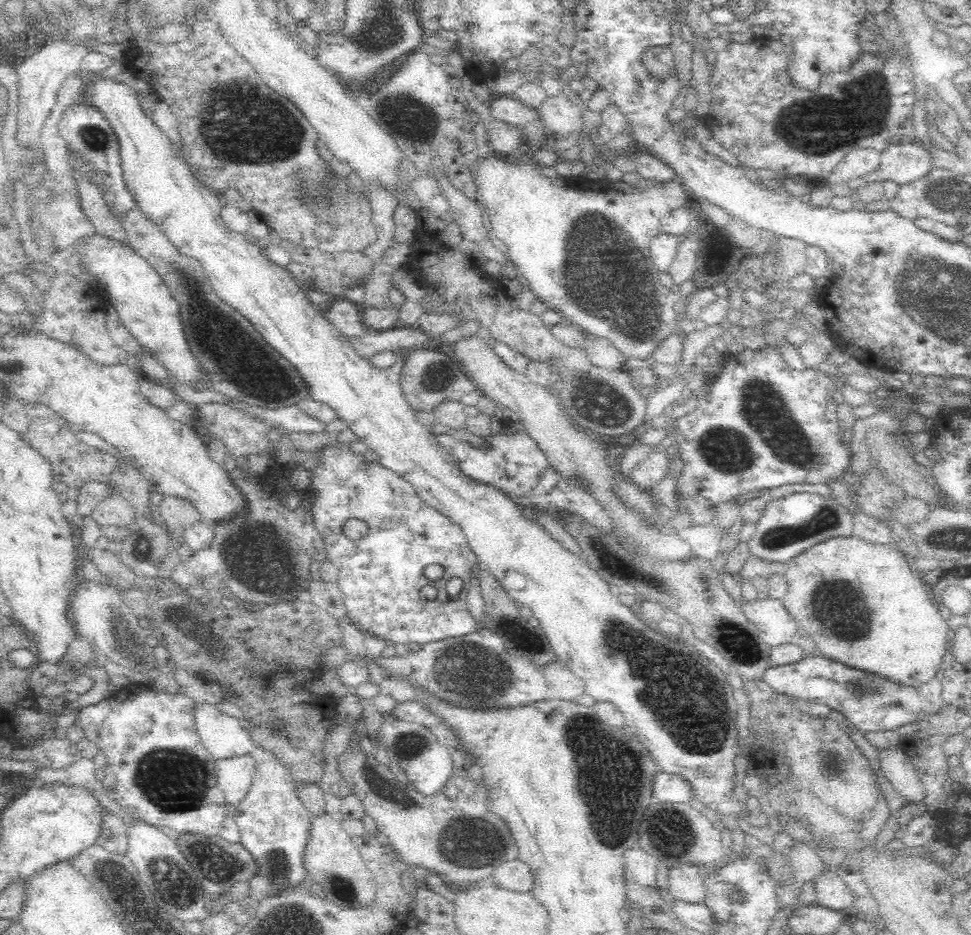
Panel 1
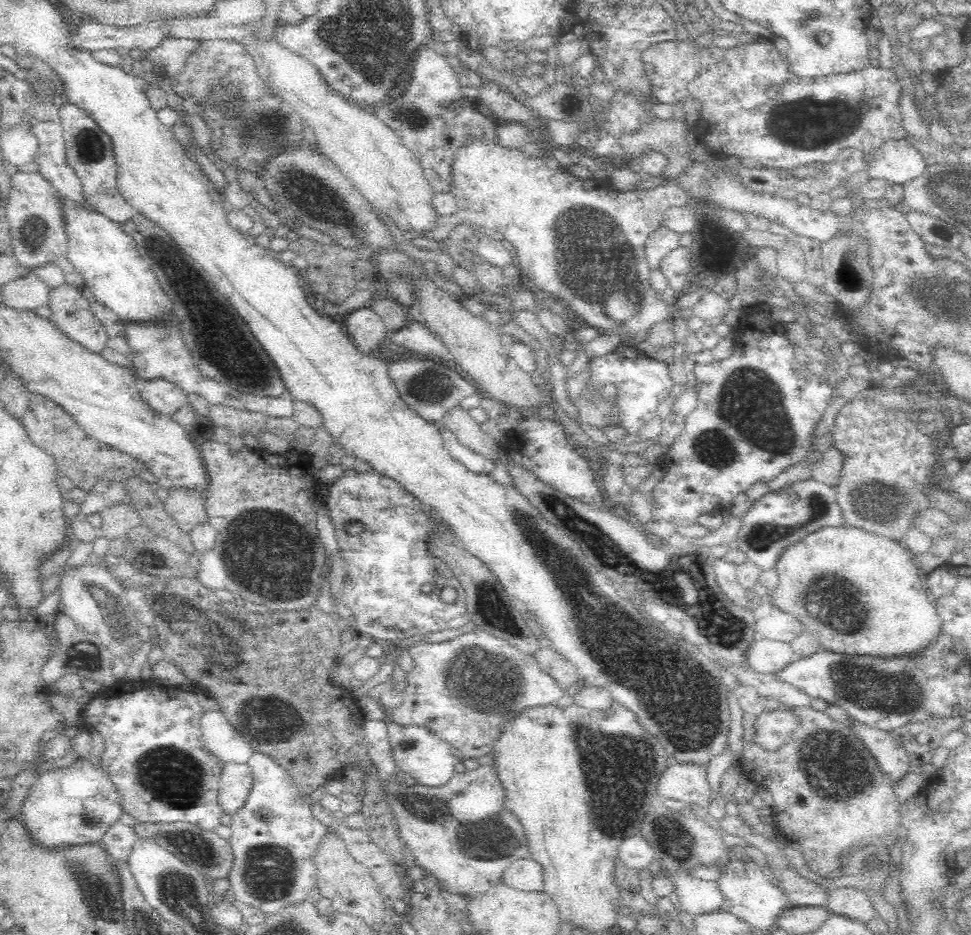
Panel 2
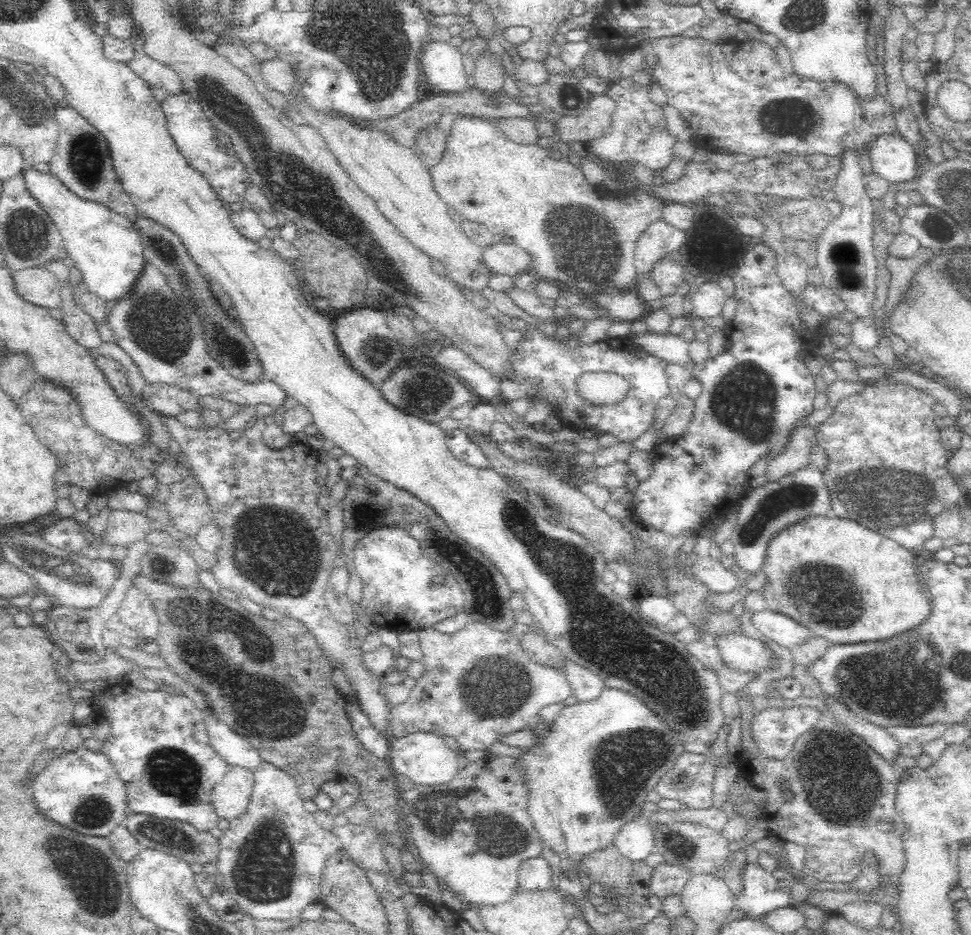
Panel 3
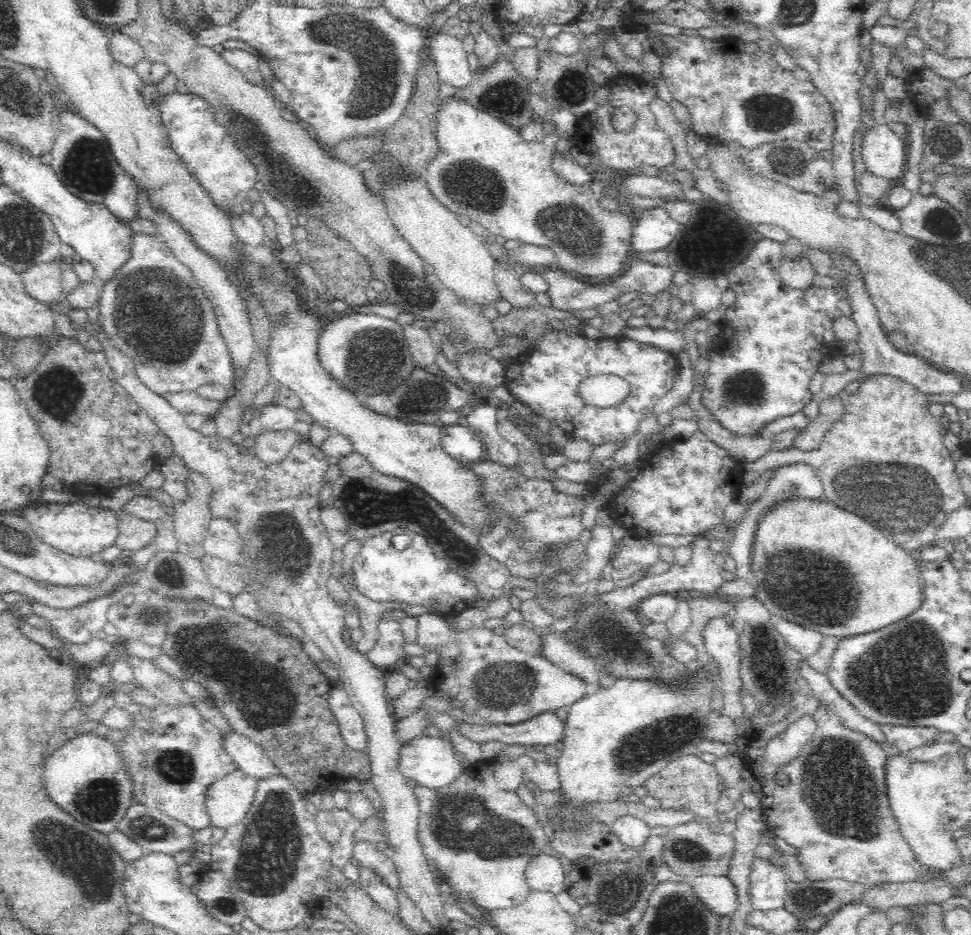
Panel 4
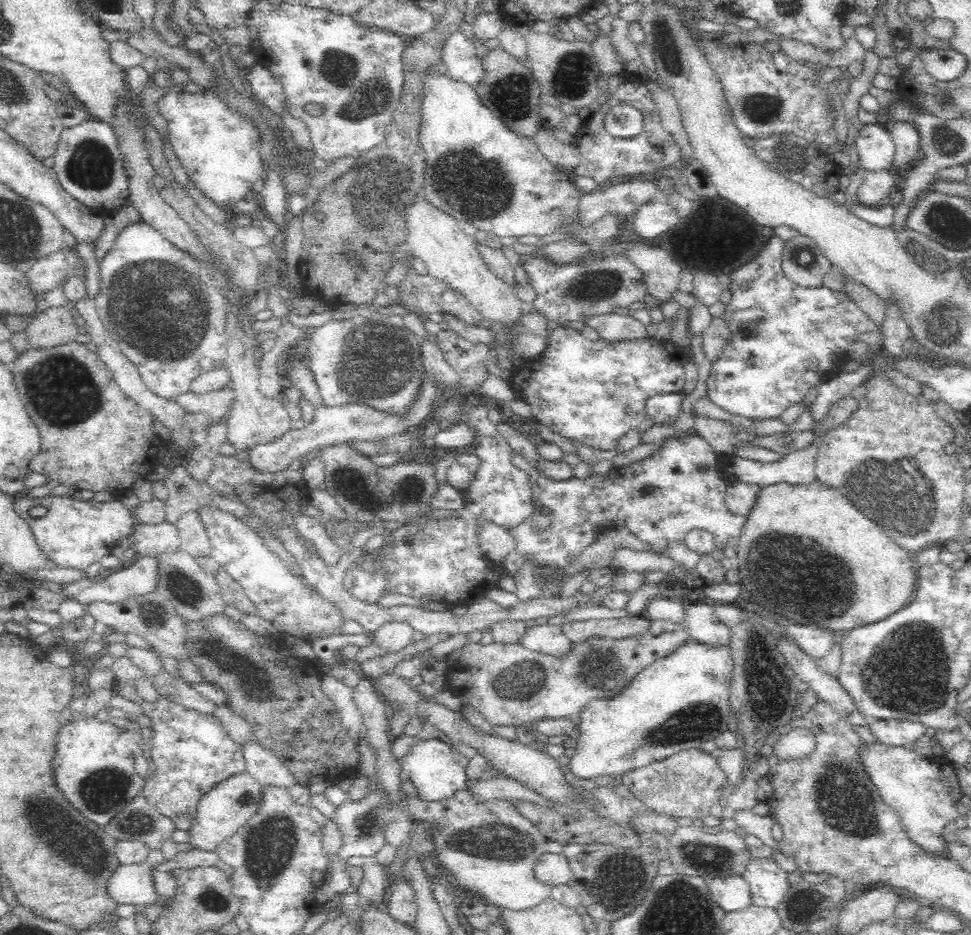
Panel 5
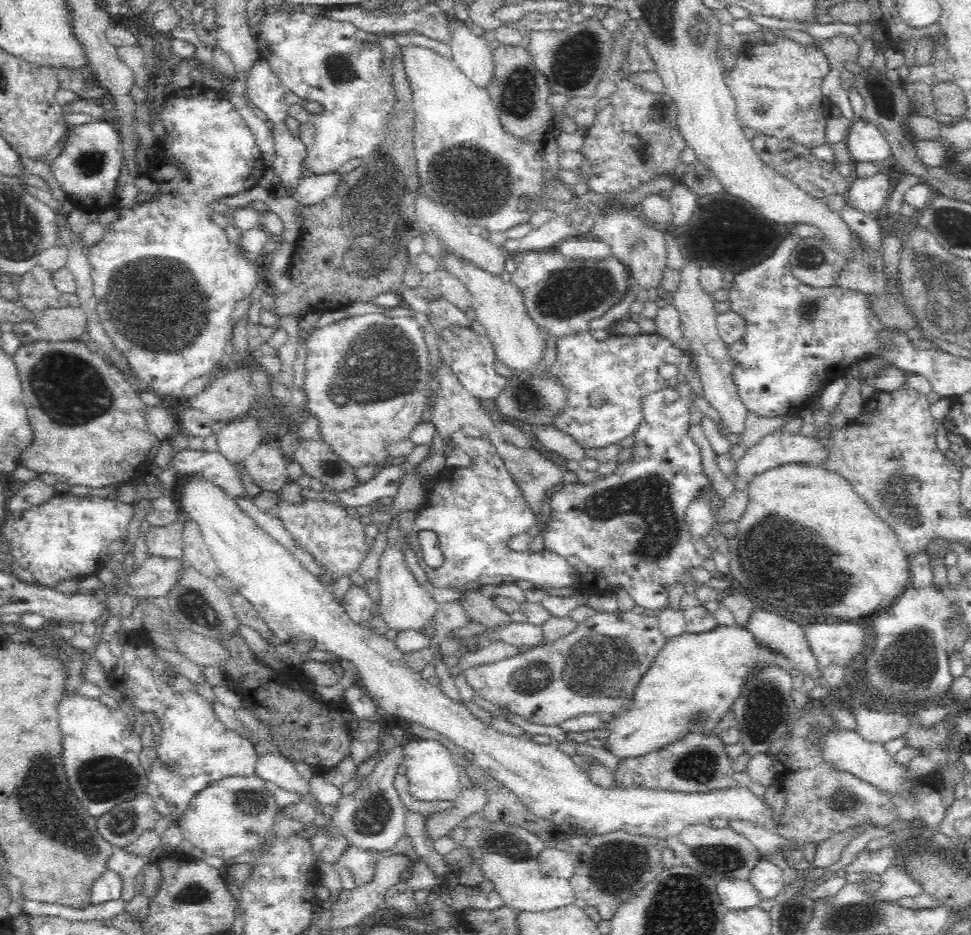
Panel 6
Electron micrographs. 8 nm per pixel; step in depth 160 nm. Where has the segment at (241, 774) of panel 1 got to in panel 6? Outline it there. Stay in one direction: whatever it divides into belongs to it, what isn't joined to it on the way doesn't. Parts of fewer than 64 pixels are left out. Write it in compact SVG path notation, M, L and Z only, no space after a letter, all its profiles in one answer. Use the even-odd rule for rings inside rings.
M227 776L196 795L190 808L177 822L187 845L196 846L208 855L223 859L244 853L248 846L258 844L258 838L270 824L279 806L262 779L252 776Z

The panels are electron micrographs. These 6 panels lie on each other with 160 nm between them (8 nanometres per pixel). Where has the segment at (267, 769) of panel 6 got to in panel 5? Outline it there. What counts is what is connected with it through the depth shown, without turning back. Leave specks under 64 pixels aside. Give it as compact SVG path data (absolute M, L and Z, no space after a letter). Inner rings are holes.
M244 740L238 745L245 761L245 771L261 785L294 785L294 777L286 766L258 741Z

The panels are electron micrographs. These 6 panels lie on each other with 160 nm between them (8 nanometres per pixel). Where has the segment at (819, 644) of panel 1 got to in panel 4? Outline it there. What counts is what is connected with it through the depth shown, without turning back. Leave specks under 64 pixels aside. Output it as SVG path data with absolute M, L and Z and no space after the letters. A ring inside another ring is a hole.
M792 500L765 516L759 527L754 542L752 578L756 580L757 598L772 614L839 640L878 632L910 618L924 606L916 555L898 548L880 530L850 512L842 512L826 502Z

